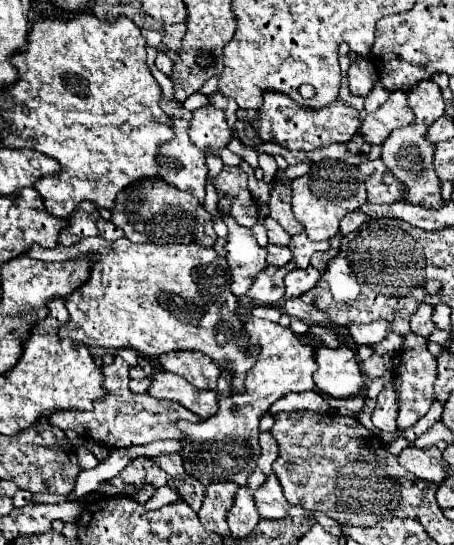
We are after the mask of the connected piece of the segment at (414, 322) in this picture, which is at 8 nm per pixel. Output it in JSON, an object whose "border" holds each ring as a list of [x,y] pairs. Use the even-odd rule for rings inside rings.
{"border":[[[422,302],[422,306],[418,306],[414,316],[410,318],[410,328],[414,334],[428,338],[436,330],[434,322],[432,322],[432,310],[434,310],[434,306],[426,304],[426,302]]]}

